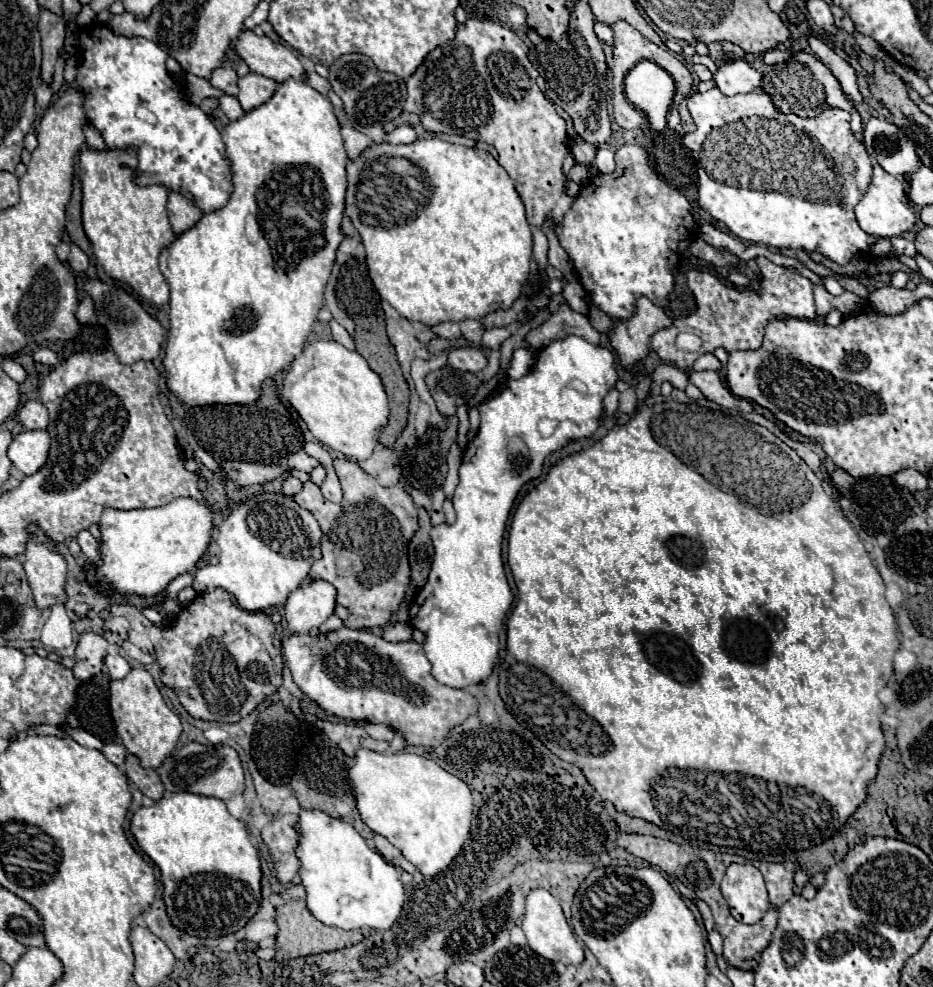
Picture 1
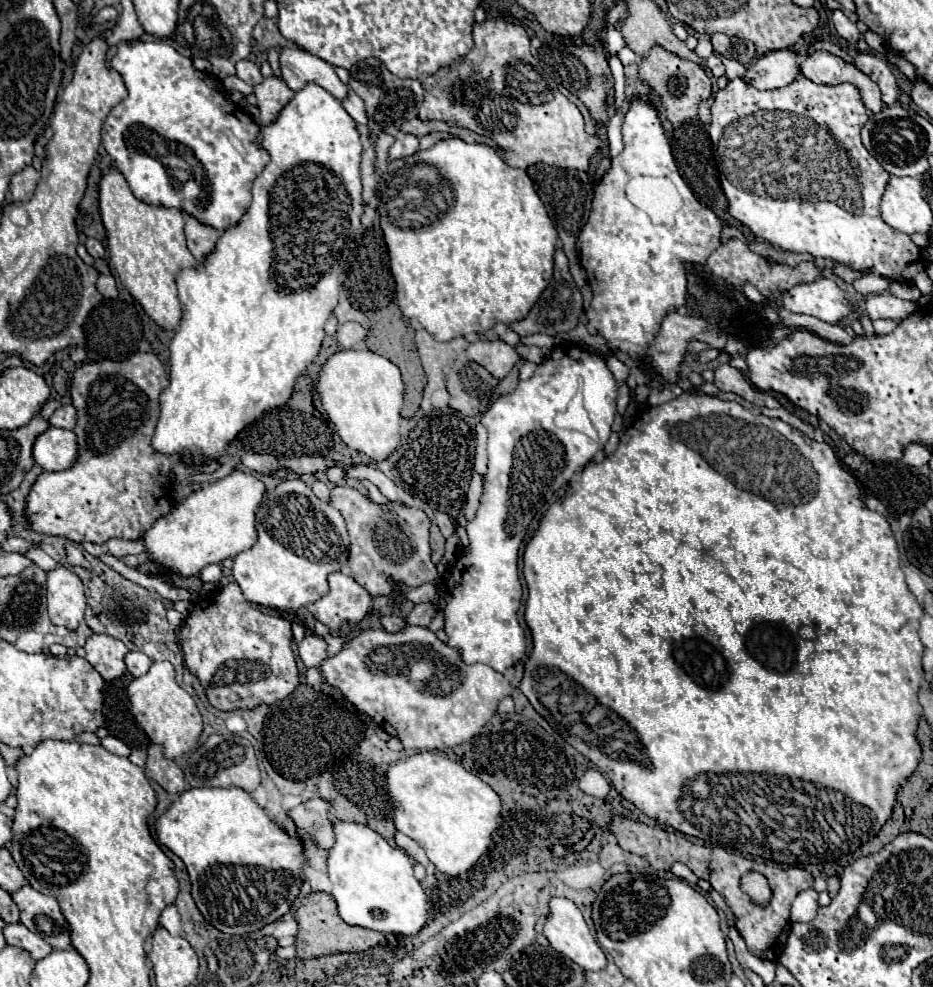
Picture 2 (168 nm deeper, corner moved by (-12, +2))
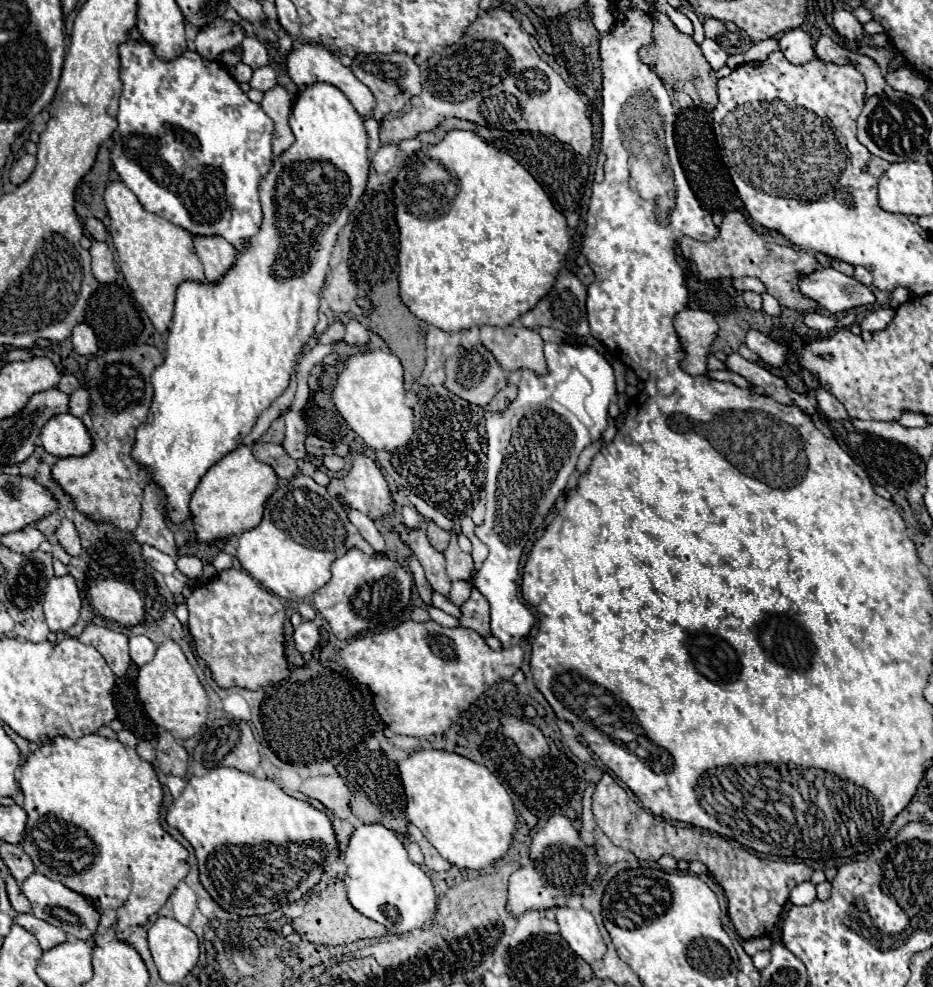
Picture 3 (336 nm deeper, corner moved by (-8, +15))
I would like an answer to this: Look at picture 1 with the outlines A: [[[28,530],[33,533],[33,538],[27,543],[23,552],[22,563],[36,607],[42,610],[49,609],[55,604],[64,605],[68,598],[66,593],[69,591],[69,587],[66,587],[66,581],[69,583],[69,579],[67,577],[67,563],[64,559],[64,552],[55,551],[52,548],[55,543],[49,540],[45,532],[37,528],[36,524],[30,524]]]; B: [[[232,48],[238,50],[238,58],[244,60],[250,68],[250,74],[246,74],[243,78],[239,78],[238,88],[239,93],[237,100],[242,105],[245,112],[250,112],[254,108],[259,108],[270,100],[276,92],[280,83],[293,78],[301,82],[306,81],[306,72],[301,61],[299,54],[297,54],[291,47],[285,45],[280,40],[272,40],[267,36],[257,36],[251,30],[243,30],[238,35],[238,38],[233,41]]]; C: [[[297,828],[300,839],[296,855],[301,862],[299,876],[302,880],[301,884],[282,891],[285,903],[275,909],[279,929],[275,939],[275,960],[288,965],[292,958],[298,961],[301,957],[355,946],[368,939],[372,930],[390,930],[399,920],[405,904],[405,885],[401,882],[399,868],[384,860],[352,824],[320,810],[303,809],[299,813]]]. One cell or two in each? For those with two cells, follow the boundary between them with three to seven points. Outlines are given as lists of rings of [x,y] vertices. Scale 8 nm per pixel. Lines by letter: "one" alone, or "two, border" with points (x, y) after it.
A: one
B: two, border (250, 71), (271, 77), (279, 84)
C: two, border (300, 885), (305, 889), (307, 909), (321, 923), (347, 930), (371, 930)

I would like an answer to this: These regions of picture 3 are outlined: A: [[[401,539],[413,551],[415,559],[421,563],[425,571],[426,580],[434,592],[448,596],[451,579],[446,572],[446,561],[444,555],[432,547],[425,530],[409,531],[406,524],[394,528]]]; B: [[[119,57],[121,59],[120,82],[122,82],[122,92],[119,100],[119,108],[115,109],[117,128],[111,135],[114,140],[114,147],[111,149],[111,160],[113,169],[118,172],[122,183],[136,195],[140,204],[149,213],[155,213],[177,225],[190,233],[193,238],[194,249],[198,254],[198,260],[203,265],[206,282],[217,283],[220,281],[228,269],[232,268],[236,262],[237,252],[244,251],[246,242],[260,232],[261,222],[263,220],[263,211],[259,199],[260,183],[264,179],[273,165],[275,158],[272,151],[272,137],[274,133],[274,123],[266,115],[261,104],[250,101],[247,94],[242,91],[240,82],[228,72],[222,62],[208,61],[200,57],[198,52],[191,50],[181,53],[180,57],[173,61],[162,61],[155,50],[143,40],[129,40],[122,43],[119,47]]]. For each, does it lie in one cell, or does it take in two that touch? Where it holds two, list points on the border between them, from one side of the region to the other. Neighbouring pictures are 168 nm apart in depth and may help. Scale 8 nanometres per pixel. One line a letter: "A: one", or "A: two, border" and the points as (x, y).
A: one
B: two, border (192, 237), (219, 235), (225, 238), (236, 252)

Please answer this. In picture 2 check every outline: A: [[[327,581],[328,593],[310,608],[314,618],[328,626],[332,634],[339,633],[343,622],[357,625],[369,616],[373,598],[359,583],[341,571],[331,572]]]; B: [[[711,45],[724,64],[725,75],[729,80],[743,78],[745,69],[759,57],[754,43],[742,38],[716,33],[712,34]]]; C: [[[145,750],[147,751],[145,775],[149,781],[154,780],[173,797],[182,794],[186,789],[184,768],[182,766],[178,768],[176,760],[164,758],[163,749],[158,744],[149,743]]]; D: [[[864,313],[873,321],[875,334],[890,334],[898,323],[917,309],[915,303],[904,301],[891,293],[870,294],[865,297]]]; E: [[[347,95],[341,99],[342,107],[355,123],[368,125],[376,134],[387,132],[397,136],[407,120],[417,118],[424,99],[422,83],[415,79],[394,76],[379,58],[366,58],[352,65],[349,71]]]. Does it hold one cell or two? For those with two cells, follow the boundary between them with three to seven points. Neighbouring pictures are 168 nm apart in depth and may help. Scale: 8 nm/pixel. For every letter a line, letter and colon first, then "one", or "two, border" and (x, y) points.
A: one
B: two, border (719, 55), (735, 59), (745, 68)
C: one
D: two, border (873, 321), (876, 318), (882, 317), (895, 319), (899, 322)
E: two, border (349, 89), (362, 100), (367, 124)

